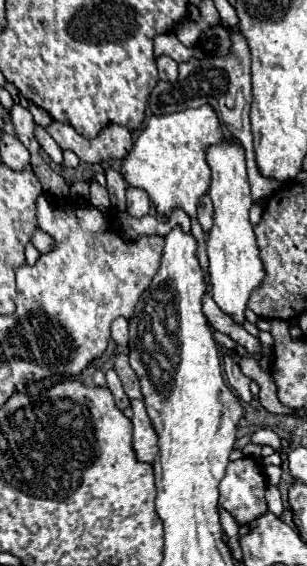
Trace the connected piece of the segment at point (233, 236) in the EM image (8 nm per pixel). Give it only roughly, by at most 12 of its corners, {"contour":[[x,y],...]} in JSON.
{"contour":[[208,148],[212,298],[236,324],[264,280],[244,150]]}

